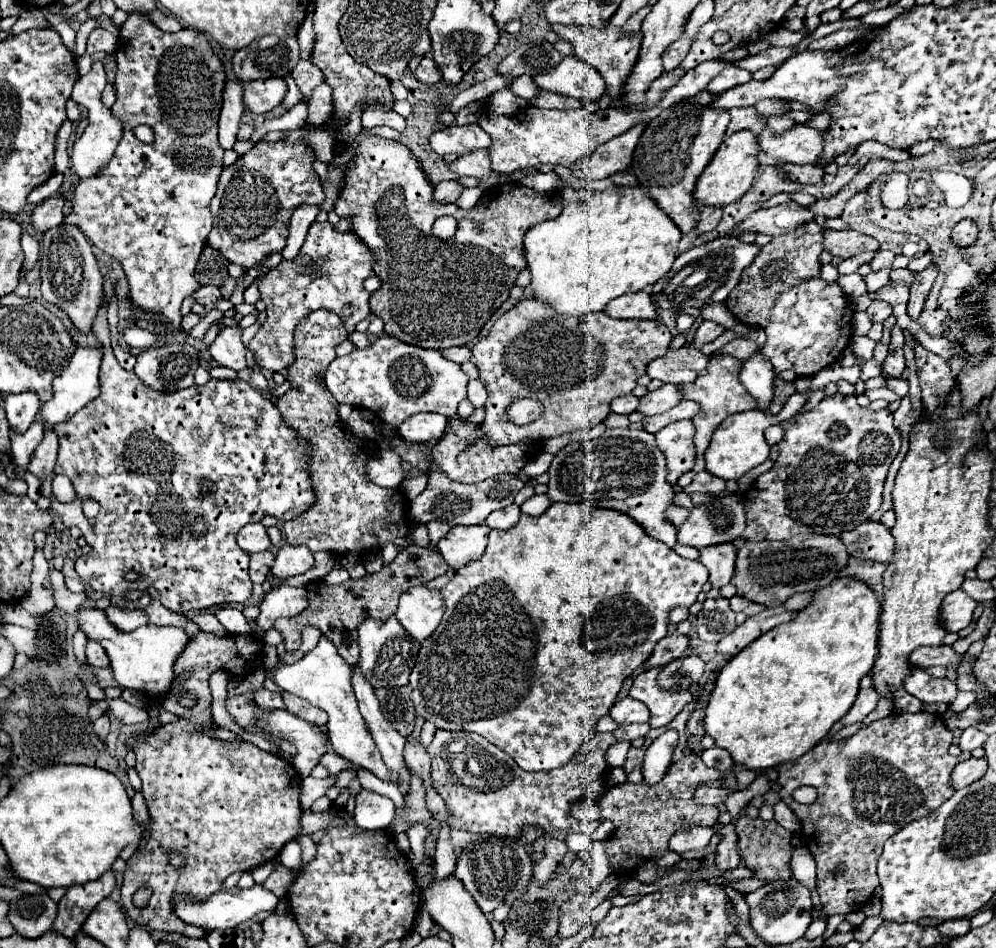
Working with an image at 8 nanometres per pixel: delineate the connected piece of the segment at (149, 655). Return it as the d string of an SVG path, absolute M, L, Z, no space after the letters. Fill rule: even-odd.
M87 607L79 611L77 621L79 621L79 629L83 629L89 639L95 639L97 643L103 645L103 649L111 659L113 675L121 687L137 689L151 697L161 697L169 691L171 681L175 677L175 663L183 653L183 647L189 643L189 637L183 629L143 625L131 633L121 633L107 621L103 611L87 609Z

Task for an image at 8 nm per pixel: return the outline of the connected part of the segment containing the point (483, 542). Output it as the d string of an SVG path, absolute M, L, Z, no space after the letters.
M485 523L473 527L453 527L447 537L439 541L439 553L449 567L465 567L469 561L481 559L485 553L489 531L491 529Z

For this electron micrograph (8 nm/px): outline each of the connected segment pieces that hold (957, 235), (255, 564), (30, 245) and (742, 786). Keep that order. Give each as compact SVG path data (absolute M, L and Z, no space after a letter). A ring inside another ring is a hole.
M965 219L959 225L955 225L955 229L951 233L951 239L953 239L953 243L957 243L957 247L967 247L967 245L971 245L975 241L975 235L977 235L975 223Z
M261 551L261 553L253 553L251 555L251 563L249 563L249 575L253 583L263 583L265 577L269 575L273 565L273 553L271 551Z
M26 233L22 235L21 243L23 243L23 251L25 251L25 263L23 263L21 273L27 275L35 267L37 259L39 259L39 243L34 237Z
M743 769L736 774L736 780L739 790L745 790L757 778L756 772L753 770Z

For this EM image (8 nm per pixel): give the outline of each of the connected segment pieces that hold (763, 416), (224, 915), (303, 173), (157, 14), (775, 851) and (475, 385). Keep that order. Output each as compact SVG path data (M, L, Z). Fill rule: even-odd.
M837 363L825 367L823 371L815 373L811 377L811 387L807 391L797 391L793 393L785 407L777 413L777 415L769 415L765 411L747 411L747 413L739 413L739 415L729 415L715 431L713 431L713 437L711 437L711 443L709 443L709 449L705 451L705 469L715 475L715 477L721 477L725 481L739 481L745 473L749 473L751 469L755 469L757 465L765 463L767 457L769 457L769 445L765 441L765 429L771 427L771 425L781 425L783 421L791 419L803 405L805 401L817 391L817 389L823 389L827 383L835 383L841 379L841 367Z
M255 883L255 885L249 887L249 889L233 887L233 889L217 891L217 893L213 893L213 895L211 895L207 901L203 901L203 903L195 903L193 899L187 899L187 897L177 897L177 899L175 899L175 913L179 913L179 919L183 919L185 923L203 927L203 929L207 929L207 931L213 931L213 929L231 929L231 927L237 927L237 925L243 923L243 921L253 919L257 913L273 911L275 905L277 905L277 901L279 901L279 899L277 899L269 889L265 889L265 885Z
M287 131L283 141L259 141L233 165L225 167L211 201L213 229L207 243L243 269L251 269L269 253L281 251L293 211L303 203L321 205L325 199L319 177L311 167L313 161L315 155L303 143L303 133Z
M159 9L151 11L149 17L151 17L151 21L153 21L159 29L163 29L163 31L175 33L175 31L181 31L181 29L183 29L183 25L181 25L179 19L175 19L175 17L171 17L171 15L165 15L165 13L161 13Z
M747 815L739 817L735 823L735 833L737 833L737 847L739 847L739 857L745 863L747 869L753 871L757 879L767 879L767 881L785 881L791 877L789 873L789 859L791 859L791 831L783 829L775 821L763 821L761 817L751 819Z
M473 379L473 381L469 381L467 389L469 389L469 401L473 403L473 407L475 407L475 409L483 407L485 401L487 401L487 391L485 391L483 383L481 383L479 379Z

